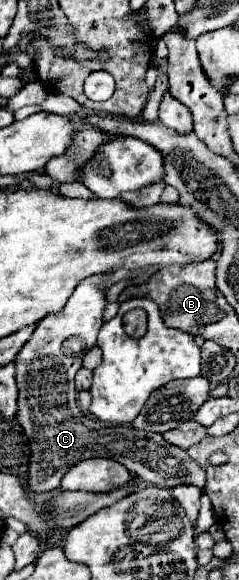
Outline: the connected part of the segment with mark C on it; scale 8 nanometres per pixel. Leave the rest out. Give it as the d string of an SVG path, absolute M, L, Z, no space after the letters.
M94 274L82 280L66 306L60 312L48 314L42 318L32 334L32 338L22 346L22 350L16 356L16 382L18 382L18 420L30 440L30 480L28 486L34 492L50 492L60 488L60 480L66 474L68 468L78 464L80 460L88 458L110 458L120 464L124 464L130 472L140 476L144 482L162 486L162 488L172 488L178 484L194 484L204 488L204 470L192 462L192 458L186 454L186 450L168 444L162 434L156 432L146 432L146 430L136 430L134 426L114 426L106 424L100 420L90 420L86 418L76 402L76 390L74 390L74 376L82 368L82 356L96 346L96 336L104 324L104 308L108 304L106 300L106 288L102 288L112 274Z

